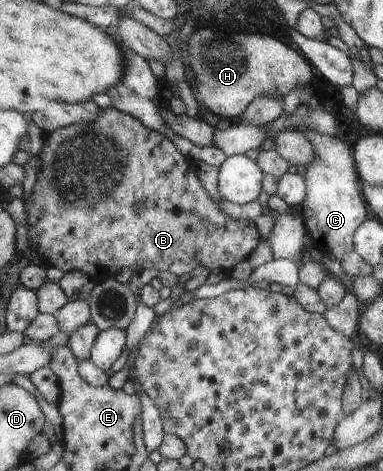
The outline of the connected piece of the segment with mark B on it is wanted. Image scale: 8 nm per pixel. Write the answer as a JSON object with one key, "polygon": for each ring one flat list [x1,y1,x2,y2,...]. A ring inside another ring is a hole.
{"polygon":[[108,107,100,109,100,113,98,113,93,122,68,125,68,127,52,131,52,133,46,135,38,158,40,159,40,169,37,170,37,179,30,195,29,203,24,203,28,214,28,237,30,237,31,247,34,247,44,258,46,265,58,267,64,273,68,273,68,271,83,271,93,280,100,281,101,279,112,278,115,272,122,271,122,269,130,269,135,274,144,272,144,269,156,269,156,271,160,272,170,271,176,277,184,275,184,273,190,273,198,265,205,265,211,269,232,269,242,259,246,259,252,253,252,249,258,245,258,241,260,241,260,233,258,233,254,222,234,219,234,217,226,215,218,207,218,203,214,203,208,197,208,190,198,175,198,169,192,165,192,159,184,157,178,151,178,147,166,135,162,135,158,131,150,131,148,127,144,127,135,117,121,112,118,108],[138,203,142,203,142,207,144,207,142,213,134,211,134,205,138,205]]}

